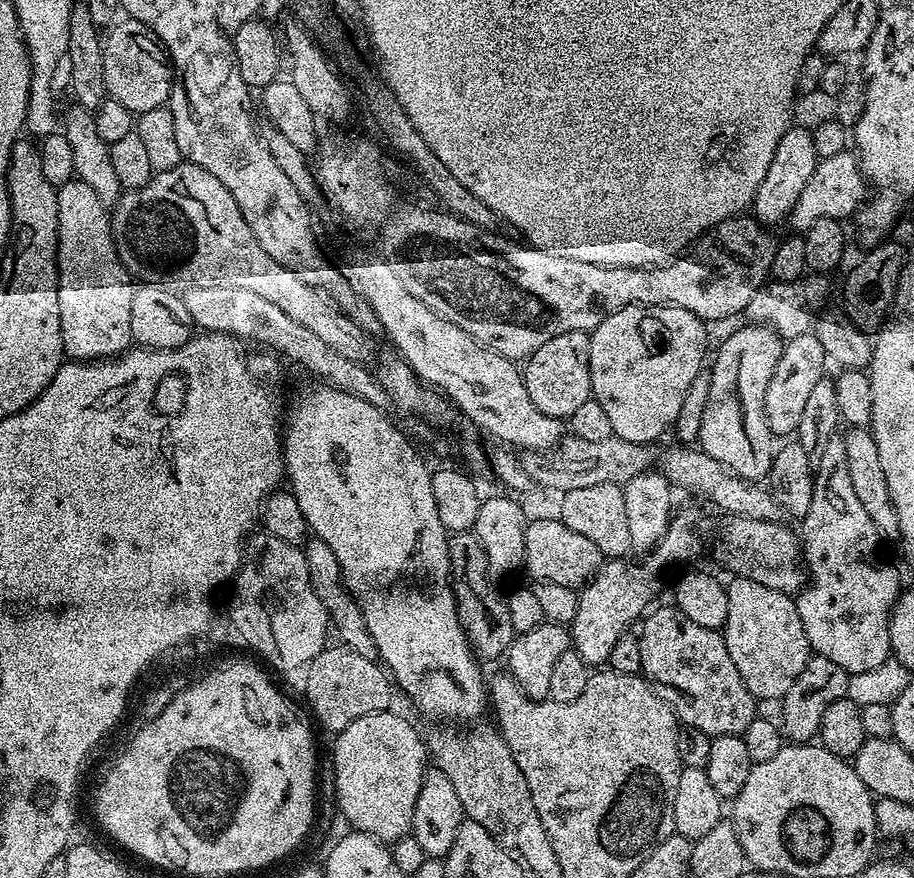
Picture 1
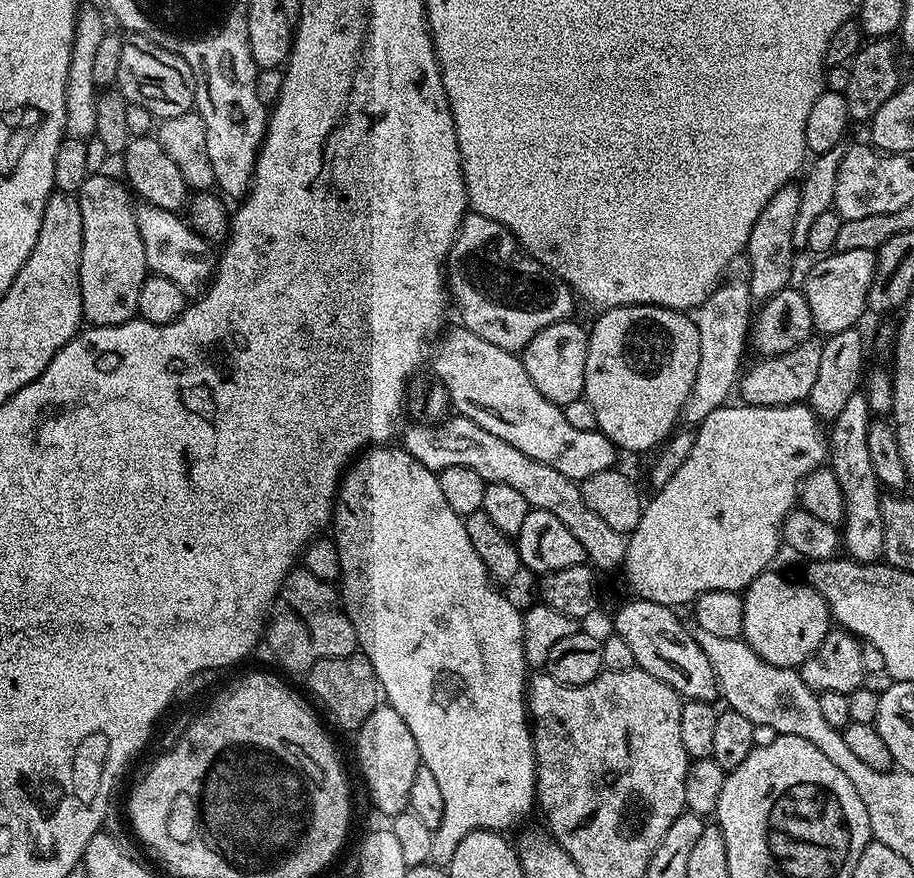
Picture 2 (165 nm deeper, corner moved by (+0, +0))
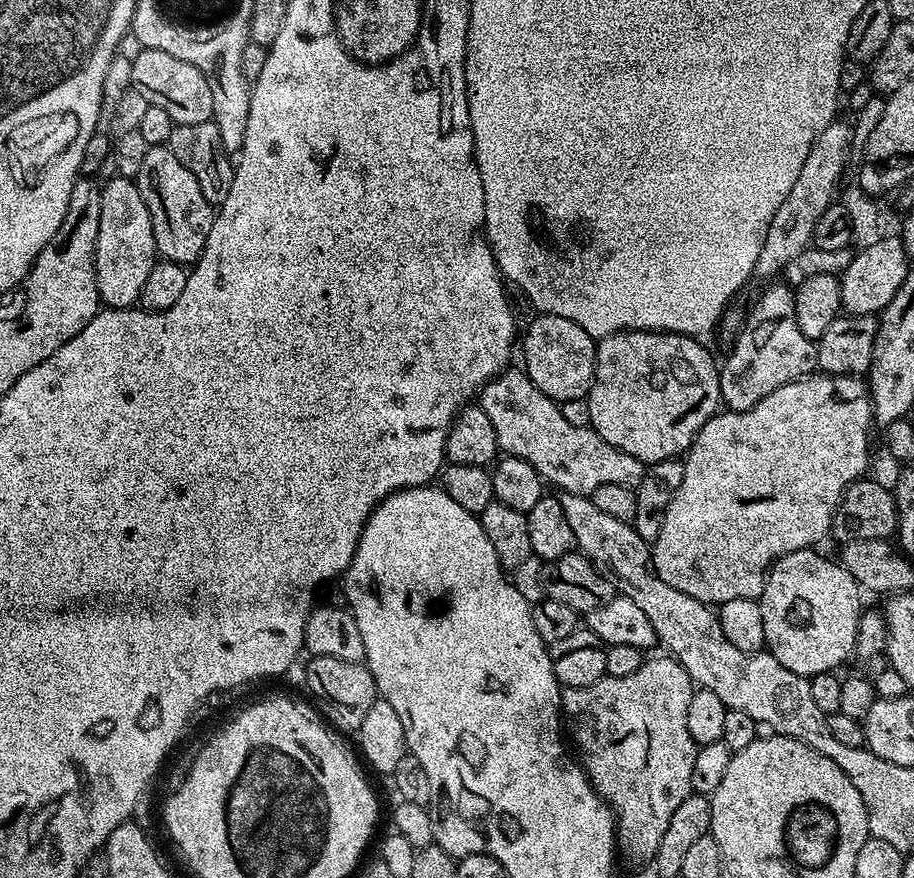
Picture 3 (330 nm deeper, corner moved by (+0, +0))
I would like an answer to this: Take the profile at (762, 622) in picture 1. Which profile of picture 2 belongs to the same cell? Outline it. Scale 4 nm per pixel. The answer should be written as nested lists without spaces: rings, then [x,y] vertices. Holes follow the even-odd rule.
[[[765,570],[758,578],[749,582],[742,595],[744,598],[744,635],[743,639],[752,647],[754,654],[758,654],[770,666],[779,668],[799,669],[801,664],[818,650],[818,646],[830,631],[830,613],[822,594],[818,594],[806,582],[800,584],[796,580],[787,580],[780,572]]]

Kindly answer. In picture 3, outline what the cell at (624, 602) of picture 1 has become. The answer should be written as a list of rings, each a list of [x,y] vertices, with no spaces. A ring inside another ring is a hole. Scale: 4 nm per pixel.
[[[813,374],[805,376],[803,380],[795,380],[786,386],[778,386],[774,394],[766,394],[762,402],[758,402],[750,410],[745,412],[729,412],[721,410],[698,430],[694,442],[689,446],[683,457],[684,473],[682,474],[682,486],[674,494],[674,498],[664,509],[662,530],[658,532],[658,538],[651,541],[652,568],[656,577],[666,586],[674,586],[674,590],[682,590],[682,594],[690,594],[690,598],[698,598],[698,602],[709,606],[719,606],[730,602],[734,598],[750,598],[759,600],[764,593],[764,581],[768,575],[768,569],[776,561],[781,560],[786,554],[797,552],[803,548],[812,548],[825,535],[832,530],[832,519],[840,505],[840,499],[844,491],[853,482],[861,479],[868,468],[868,451],[872,448],[872,398],[868,391],[868,385],[859,376],[830,376],[827,374]]]

